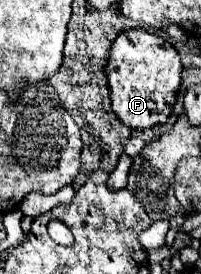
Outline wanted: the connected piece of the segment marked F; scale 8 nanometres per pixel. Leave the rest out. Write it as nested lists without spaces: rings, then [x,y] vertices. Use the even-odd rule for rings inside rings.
[[[143,29],[123,31],[111,47],[111,59],[105,71],[111,87],[111,105],[121,123],[131,129],[147,129],[165,123],[181,87],[181,71],[179,53],[169,41]]]

